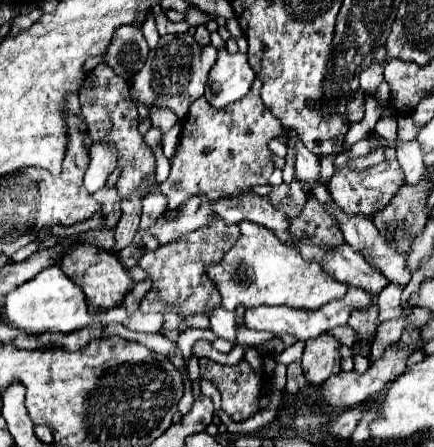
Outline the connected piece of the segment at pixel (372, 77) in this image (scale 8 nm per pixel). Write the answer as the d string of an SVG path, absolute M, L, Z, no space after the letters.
M371 64L369 70L365 70L365 72L361 74L361 88L363 88L363 90L375 92L375 88L379 86L379 82L383 80L383 66L385 66L385 64Z

